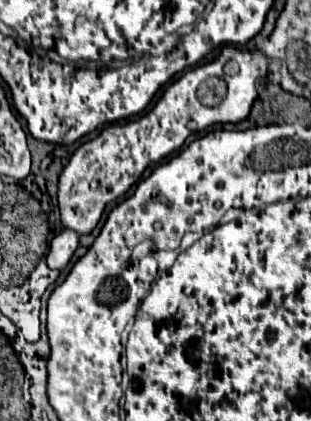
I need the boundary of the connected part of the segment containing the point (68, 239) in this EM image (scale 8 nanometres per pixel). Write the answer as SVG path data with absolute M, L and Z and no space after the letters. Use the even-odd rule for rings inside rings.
M63 230L61 234L57 234L49 246L49 254L47 254L47 266L51 270L63 270L67 266L67 262L71 260L73 252L77 250L79 244L79 236L71 230Z

